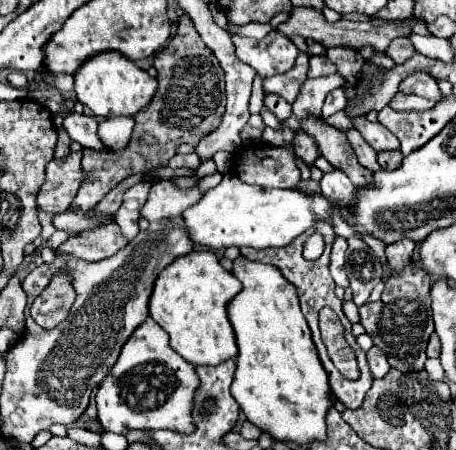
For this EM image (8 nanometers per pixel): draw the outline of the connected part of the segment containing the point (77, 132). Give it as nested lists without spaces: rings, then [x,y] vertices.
[[[71,112],[69,116],[65,116],[63,126],[69,132],[71,140],[79,142],[83,148],[89,148],[89,150],[95,150],[95,152],[105,150],[105,144],[101,142],[101,138],[97,134],[99,122],[93,116]]]

